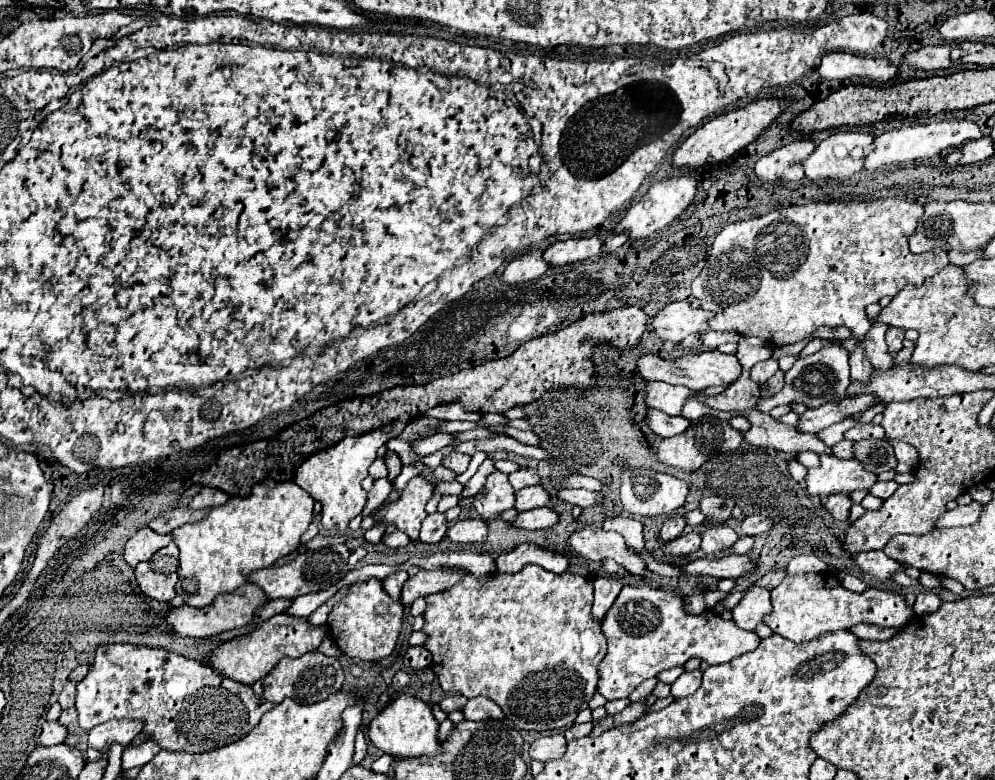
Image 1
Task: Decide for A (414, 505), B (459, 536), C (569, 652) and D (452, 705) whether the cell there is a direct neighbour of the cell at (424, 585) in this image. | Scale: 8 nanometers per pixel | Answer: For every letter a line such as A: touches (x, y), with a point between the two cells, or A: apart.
A: apart
B: apart
C: touches (445, 588)
D: apart

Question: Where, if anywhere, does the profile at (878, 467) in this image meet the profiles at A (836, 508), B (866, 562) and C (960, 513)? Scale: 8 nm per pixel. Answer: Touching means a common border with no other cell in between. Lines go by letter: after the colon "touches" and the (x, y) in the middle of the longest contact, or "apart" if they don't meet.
A: apart
B: apart
C: apart

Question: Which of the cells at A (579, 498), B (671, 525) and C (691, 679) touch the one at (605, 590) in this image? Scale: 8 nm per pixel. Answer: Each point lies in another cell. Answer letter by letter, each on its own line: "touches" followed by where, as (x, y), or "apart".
A: apart
B: apart
C: apart

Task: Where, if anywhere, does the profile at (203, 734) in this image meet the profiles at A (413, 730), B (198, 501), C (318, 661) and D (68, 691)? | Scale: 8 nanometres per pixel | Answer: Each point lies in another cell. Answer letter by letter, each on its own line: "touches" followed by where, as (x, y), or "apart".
A: apart
B: apart
C: touches (267, 700)
D: touches (75, 694)

